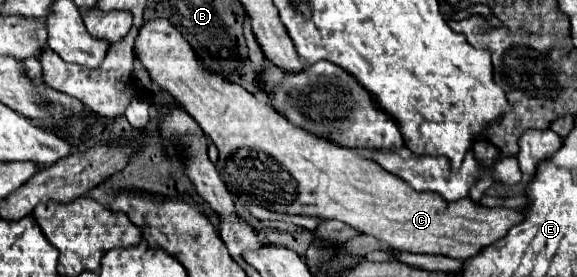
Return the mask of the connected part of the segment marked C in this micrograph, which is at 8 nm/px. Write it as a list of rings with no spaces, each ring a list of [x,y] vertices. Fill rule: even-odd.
[[[155,18],[151,22],[145,22],[141,28],[139,28],[139,34],[135,38],[135,46],[133,46],[133,52],[135,52],[135,58],[145,66],[145,70],[149,72],[151,76],[151,82],[155,86],[159,86],[161,90],[169,92],[181,106],[185,112],[189,112],[189,116],[201,126],[201,130],[205,132],[207,138],[213,140],[213,144],[217,146],[219,150],[219,174],[225,174],[225,184],[235,184],[237,186],[237,198],[239,200],[245,200],[249,204],[257,204],[261,208],[267,208],[271,212],[281,212],[281,214],[293,214],[293,216],[317,216],[317,218],[335,218],[335,220],[341,220],[341,222],[347,222],[349,226],[357,228],[359,232],[363,234],[369,234],[377,240],[381,240],[383,244],[387,244],[389,248],[393,250],[405,250],[405,252],[421,252],[421,254],[443,254],[443,256],[449,256],[449,258],[457,258],[457,260],[467,260],[471,256],[475,256],[477,252],[481,252],[481,248],[497,242],[499,238],[503,238],[507,234],[507,230],[517,224],[521,220],[521,216],[517,216],[519,212],[517,210],[507,210],[507,208],[483,208],[483,206],[477,206],[471,202],[471,198],[461,198],[457,202],[447,202],[447,200],[441,200],[441,196],[437,196],[435,192],[417,192],[413,190],[409,184],[405,184],[401,178],[393,176],[391,172],[385,172],[377,162],[373,160],[367,160],[367,158],[361,158],[359,154],[355,152],[349,152],[347,148],[339,148],[335,144],[329,144],[293,124],[289,124],[279,112],[275,112],[267,102],[259,100],[257,96],[253,96],[251,92],[247,92],[245,88],[225,80],[223,76],[219,76],[217,72],[211,72],[205,68],[205,64],[201,62],[201,58],[193,52],[193,48],[189,46],[189,42],[181,36],[181,32],[177,32],[177,28],[173,28],[173,24],[167,24],[165,18]]]

